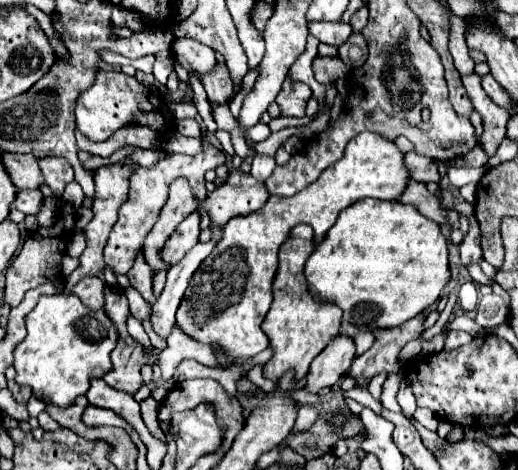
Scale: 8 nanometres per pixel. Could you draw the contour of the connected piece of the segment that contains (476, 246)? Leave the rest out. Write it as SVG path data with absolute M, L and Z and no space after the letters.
M474 213L468 217L468 223L470 223L470 231L464 237L464 241L460 243L460 259L462 259L464 267L468 267L472 263L480 263L480 259L482 259L480 229L478 229L478 221L476 221Z

